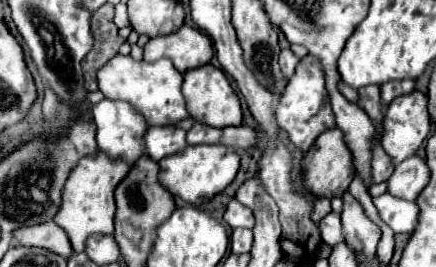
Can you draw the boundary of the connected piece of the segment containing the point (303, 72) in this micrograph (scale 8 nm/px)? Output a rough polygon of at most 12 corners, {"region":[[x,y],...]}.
{"region":[[307,53],[275,107],[277,125],[307,151],[335,127],[325,71]]}

